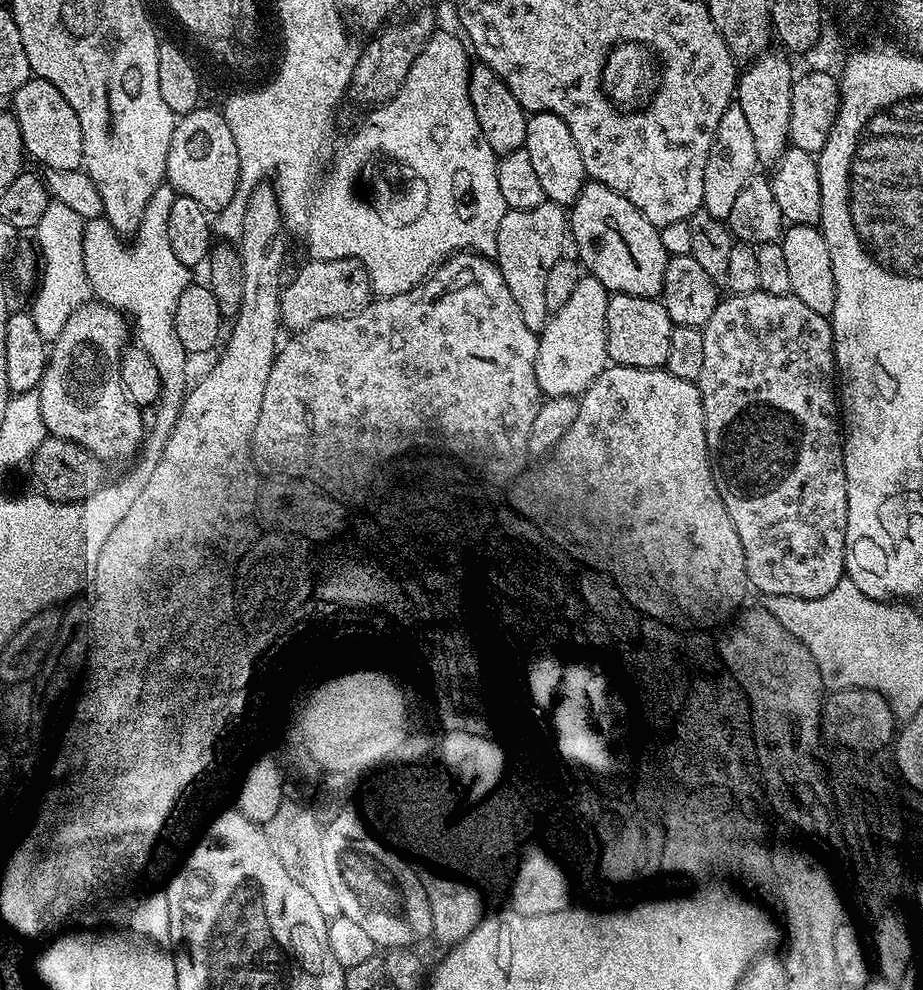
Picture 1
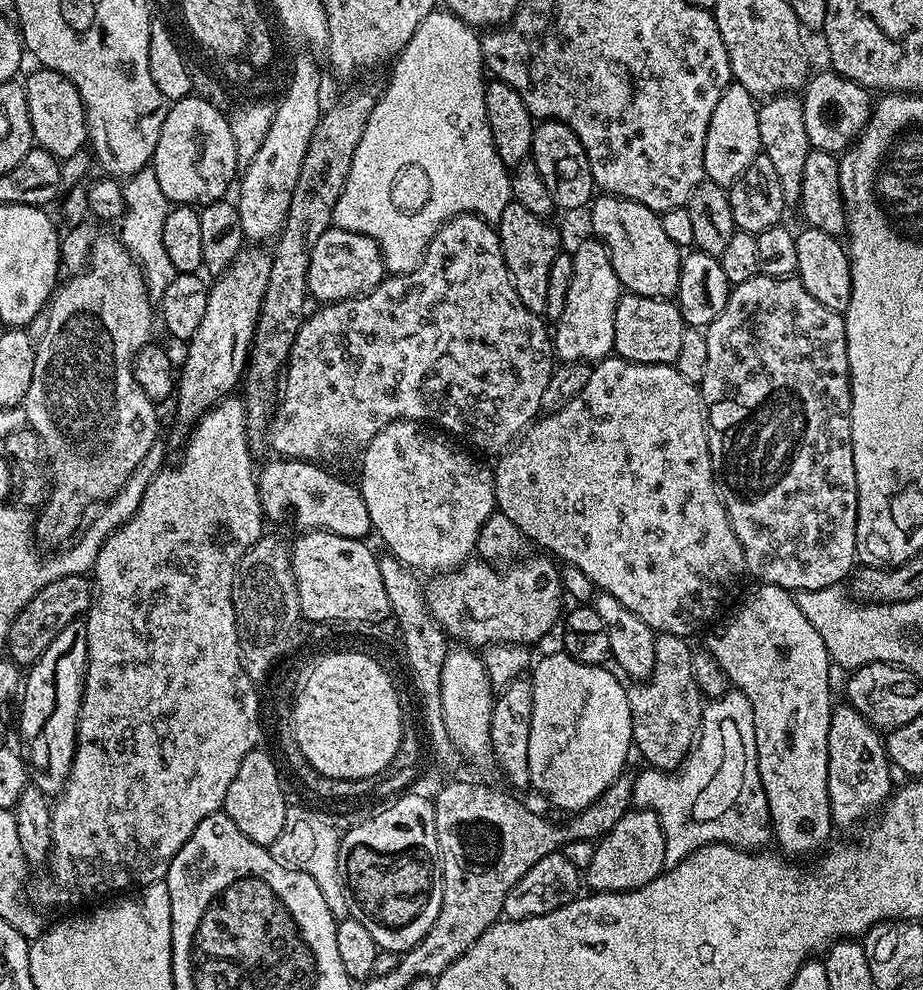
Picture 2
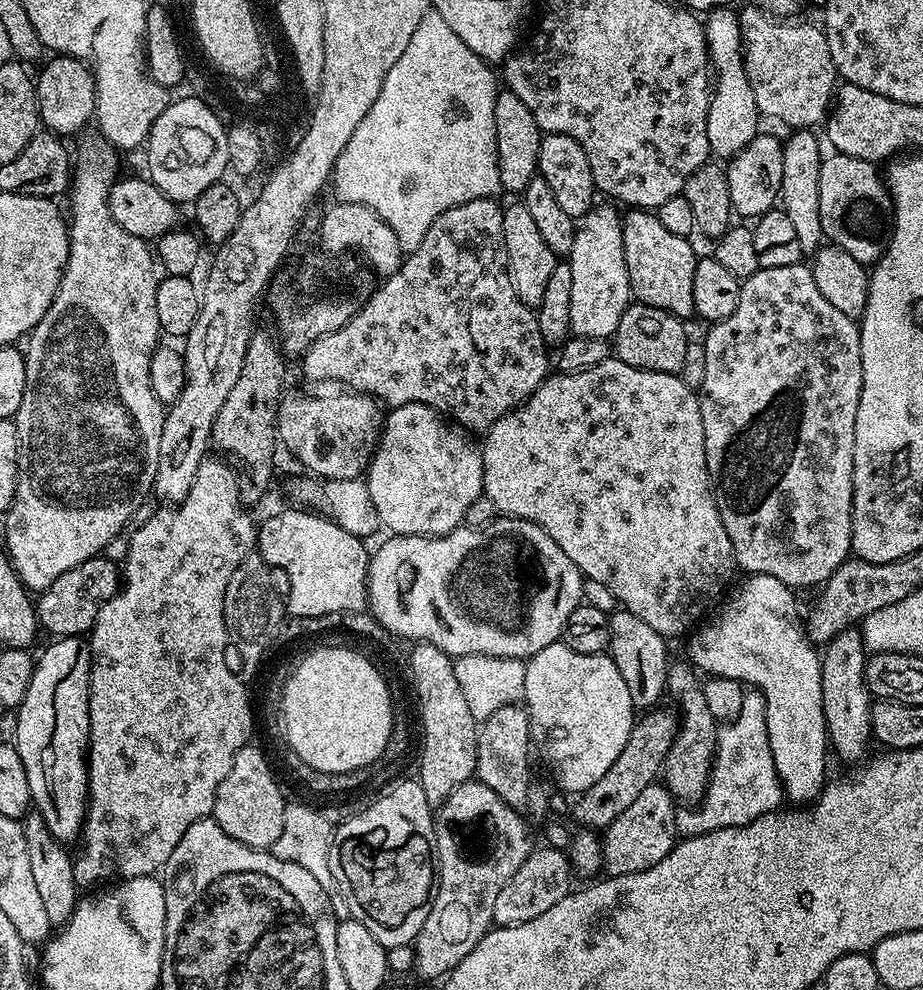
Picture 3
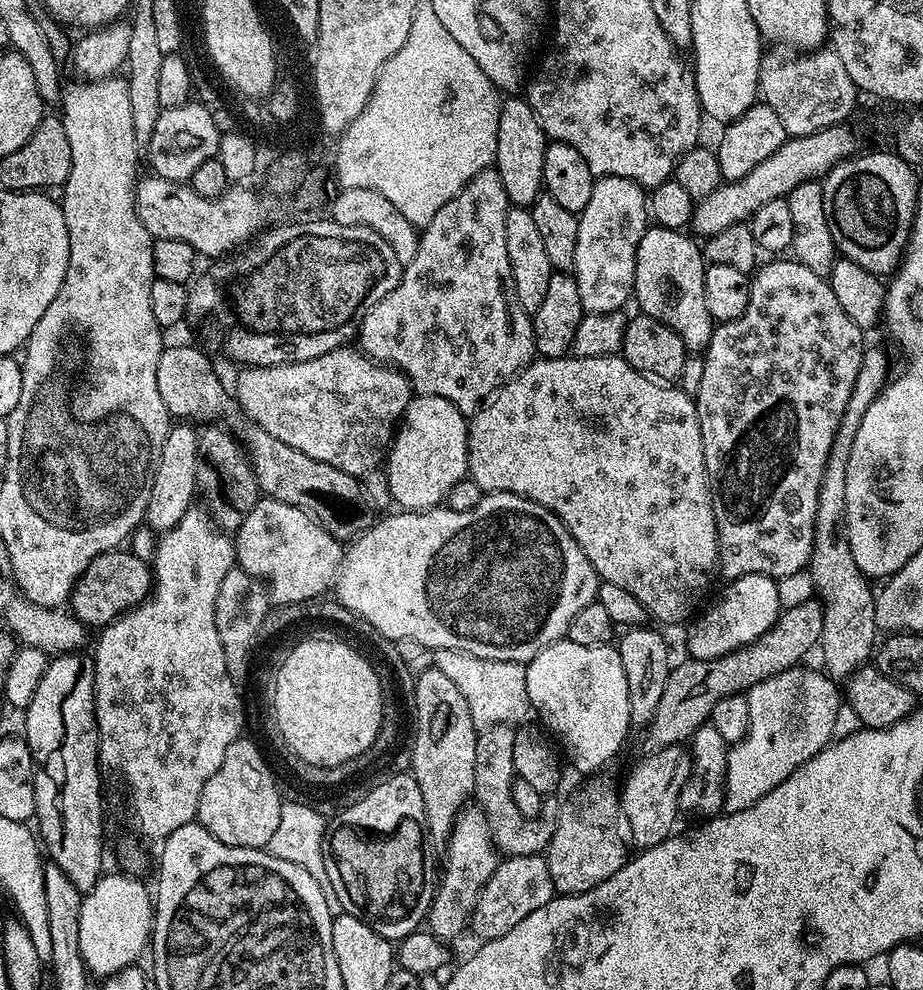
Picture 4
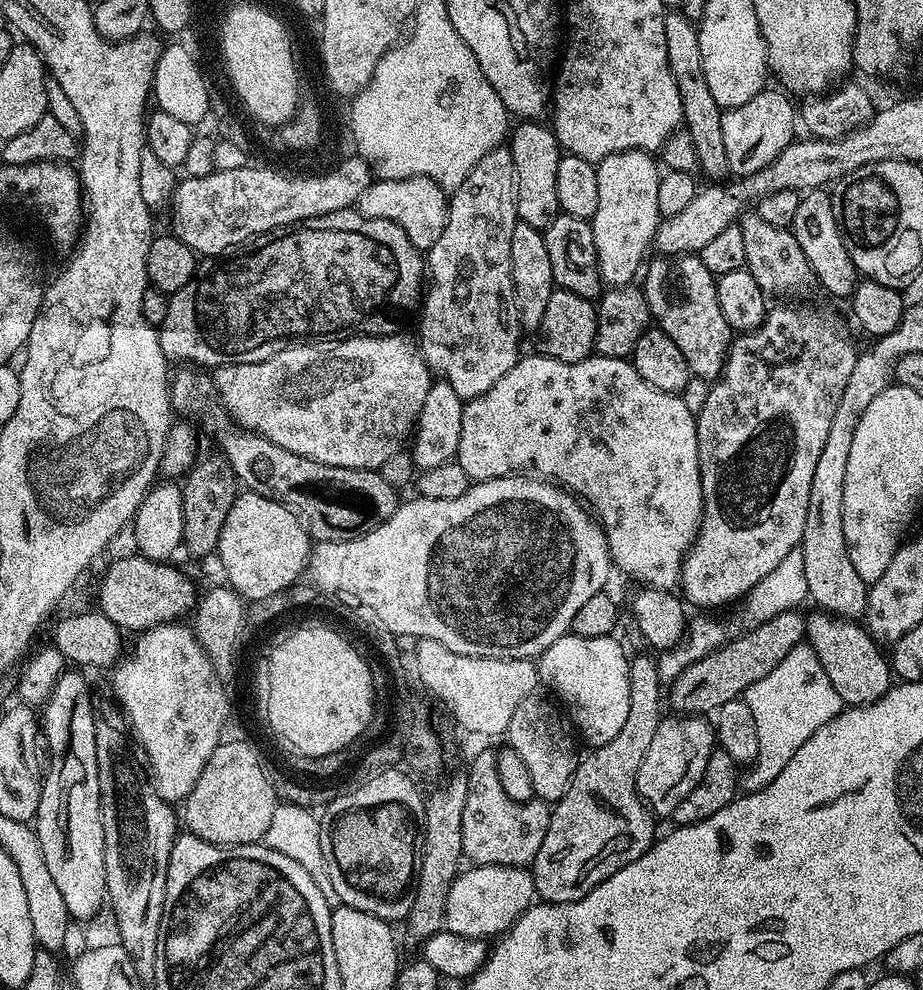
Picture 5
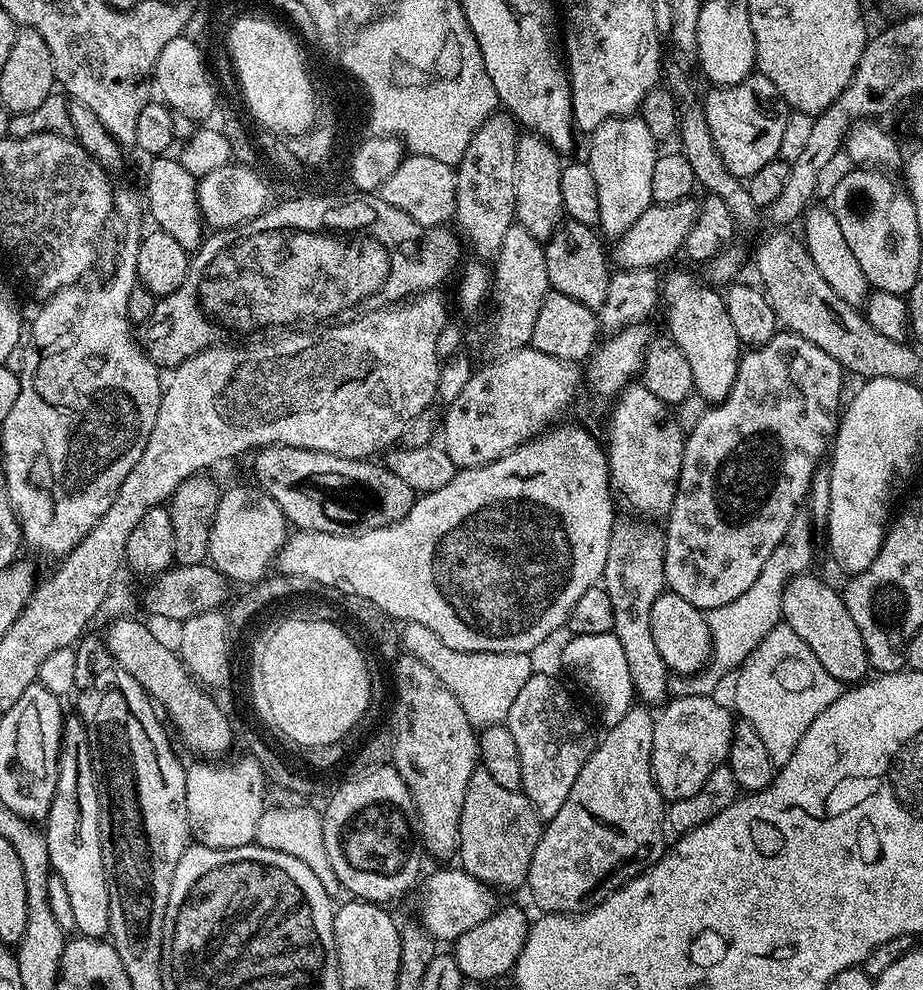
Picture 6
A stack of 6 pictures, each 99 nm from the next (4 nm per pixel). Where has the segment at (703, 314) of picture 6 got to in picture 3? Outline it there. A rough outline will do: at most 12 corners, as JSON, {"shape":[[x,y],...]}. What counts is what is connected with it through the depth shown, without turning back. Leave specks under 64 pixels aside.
{"shape":[[655,211],[622,220],[633,297],[691,317],[692,240]]}

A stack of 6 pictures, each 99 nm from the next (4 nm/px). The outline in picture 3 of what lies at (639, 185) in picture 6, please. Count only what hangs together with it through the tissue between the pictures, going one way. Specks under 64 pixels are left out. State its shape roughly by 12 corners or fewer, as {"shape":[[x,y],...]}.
{"shape":[[622,216],[579,217],[570,266],[572,336],[608,340],[633,299]]}

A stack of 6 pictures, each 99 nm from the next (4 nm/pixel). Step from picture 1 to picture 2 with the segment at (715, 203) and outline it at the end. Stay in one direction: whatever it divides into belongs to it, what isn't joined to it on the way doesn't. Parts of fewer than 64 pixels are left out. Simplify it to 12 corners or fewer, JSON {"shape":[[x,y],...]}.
{"shape":[[740,84],[718,98],[704,175],[730,186],[761,155],[758,104]]}

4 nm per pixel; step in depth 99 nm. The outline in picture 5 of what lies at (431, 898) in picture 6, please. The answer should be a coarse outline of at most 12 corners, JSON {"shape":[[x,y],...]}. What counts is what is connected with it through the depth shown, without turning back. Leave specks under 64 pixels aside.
{"shape":[[468,866],[444,928],[499,937],[537,899],[528,868]]}

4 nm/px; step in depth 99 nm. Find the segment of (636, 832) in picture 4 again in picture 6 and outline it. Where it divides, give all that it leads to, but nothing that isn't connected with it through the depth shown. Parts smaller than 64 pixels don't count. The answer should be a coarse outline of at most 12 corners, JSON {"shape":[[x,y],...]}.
{"shape":[[712,696],[655,717],[661,796],[696,794],[727,761],[734,716]]}

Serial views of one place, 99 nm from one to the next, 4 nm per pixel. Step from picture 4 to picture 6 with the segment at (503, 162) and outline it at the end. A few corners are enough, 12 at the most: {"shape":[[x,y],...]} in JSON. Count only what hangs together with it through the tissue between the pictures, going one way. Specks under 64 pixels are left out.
{"shape":[[517,135],[515,223],[542,242],[565,219],[561,153]]}

